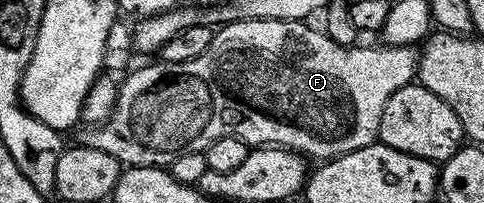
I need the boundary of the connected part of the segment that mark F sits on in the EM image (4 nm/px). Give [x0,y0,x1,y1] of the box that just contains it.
[79,19,418,168]

